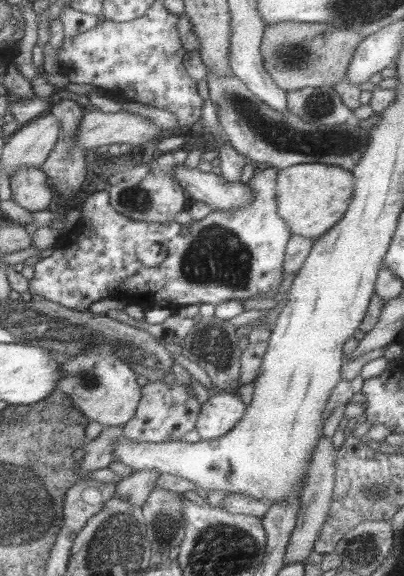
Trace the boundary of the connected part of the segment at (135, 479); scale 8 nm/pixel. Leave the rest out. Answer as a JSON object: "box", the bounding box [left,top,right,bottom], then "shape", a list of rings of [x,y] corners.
{"box":[116,470,167,507],"shape":[[[139,470],[119,483],[116,497],[123,498],[133,505],[144,507],[154,490],[160,486],[161,478],[167,477],[159,470]]]}

